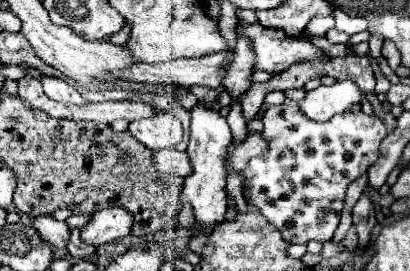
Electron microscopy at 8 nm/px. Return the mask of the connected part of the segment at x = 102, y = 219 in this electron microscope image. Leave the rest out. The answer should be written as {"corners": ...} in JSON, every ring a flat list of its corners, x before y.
{"corners":[[107,208,107,210,95,212,91,220,79,228,81,240,85,244,101,246,127,236,131,230,131,224,133,224,133,216,125,208]]}

